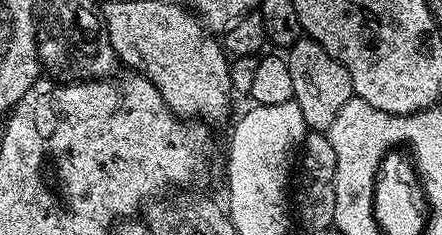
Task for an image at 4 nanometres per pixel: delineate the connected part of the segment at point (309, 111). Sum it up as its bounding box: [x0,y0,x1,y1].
[284,38,356,130]

